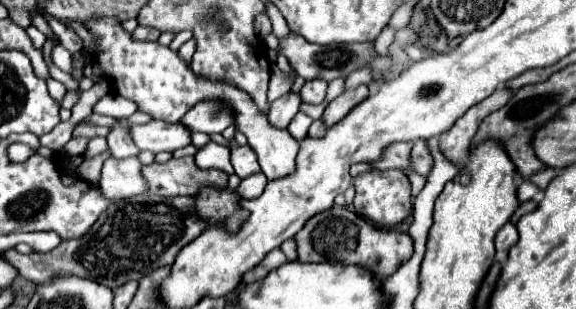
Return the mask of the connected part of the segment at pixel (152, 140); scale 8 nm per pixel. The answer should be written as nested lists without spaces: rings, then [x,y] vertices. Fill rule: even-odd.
[[[155,119],[145,125],[133,125],[131,139],[141,151],[175,151],[191,143],[191,131],[181,127],[181,123],[165,123]]]

